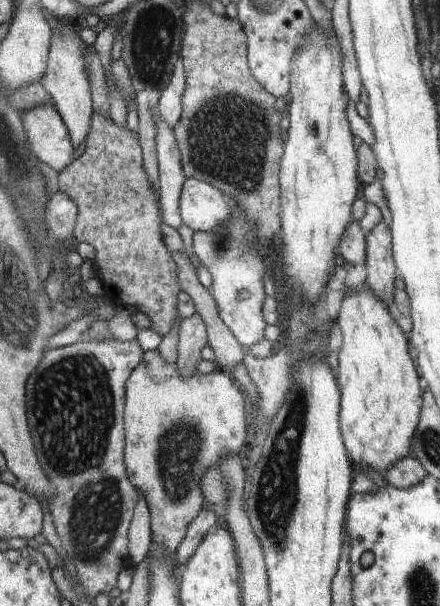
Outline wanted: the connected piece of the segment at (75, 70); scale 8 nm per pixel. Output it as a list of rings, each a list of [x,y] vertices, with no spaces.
[[[60,20],[59,24],[59,31],[53,31],[47,71],[42,75],[39,83],[51,98],[56,112],[61,116],[67,128],[73,147],[77,149],[86,142],[93,115],[93,102],[87,72],[84,68],[83,53],[94,49],[92,46],[87,46],[80,36],[72,31],[71,20]]]

